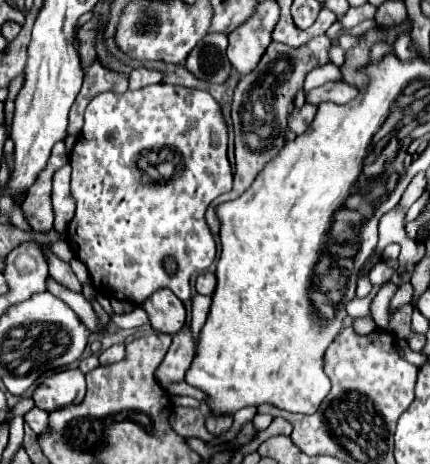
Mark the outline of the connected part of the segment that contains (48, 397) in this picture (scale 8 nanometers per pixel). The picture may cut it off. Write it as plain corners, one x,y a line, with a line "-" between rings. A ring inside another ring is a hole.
74,368
48,376
42,384
38,384
32,398
38,408
46,412
54,412
68,404
82,402
84,392
86,392
84,374
78,368

